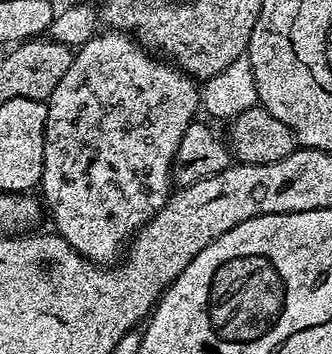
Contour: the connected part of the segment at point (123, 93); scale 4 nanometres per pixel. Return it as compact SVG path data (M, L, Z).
M119 30L107 31L101 31L80 45L72 57L70 70L66 70L62 82L58 82L58 86L54 86L54 90L47 98L48 113L44 127L44 165L42 166L42 178L38 185L43 207L46 209L47 215L48 212L52 215L52 224L56 227L53 228L55 235L65 240L79 256L85 256L93 264L101 266L111 265L108 264L111 260L113 262L119 261L132 237L150 222L150 218L154 218L154 214L158 214L158 210L164 208L168 197L174 191L172 163L176 157L176 151L182 142L188 125L197 119L196 108L198 112L201 107L200 88L193 77L185 74L181 68L177 68L175 63L164 58L157 58L140 43L139 39L133 38L129 33Z

